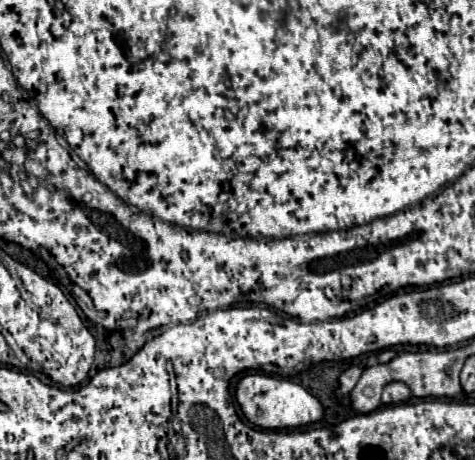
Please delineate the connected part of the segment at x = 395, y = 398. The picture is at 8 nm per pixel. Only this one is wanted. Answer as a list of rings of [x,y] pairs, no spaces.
[[[392,381],[384,387],[384,393],[382,393],[382,403],[386,405],[394,405],[394,403],[402,403],[402,401],[408,401],[412,399],[412,393],[410,393],[410,387],[400,383],[400,381]]]

